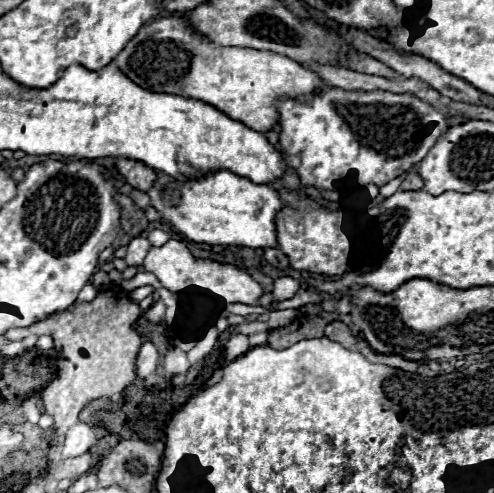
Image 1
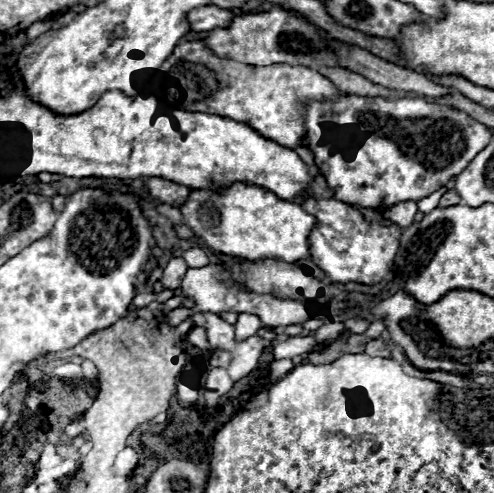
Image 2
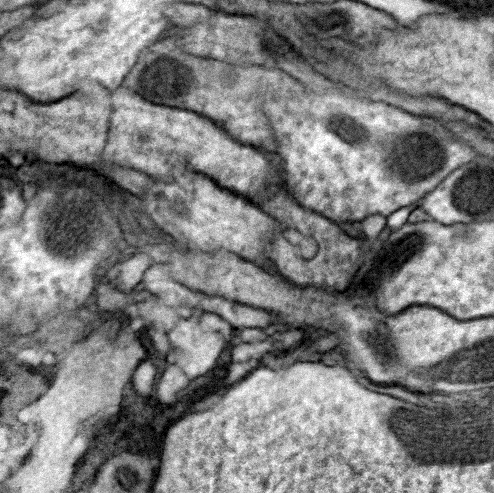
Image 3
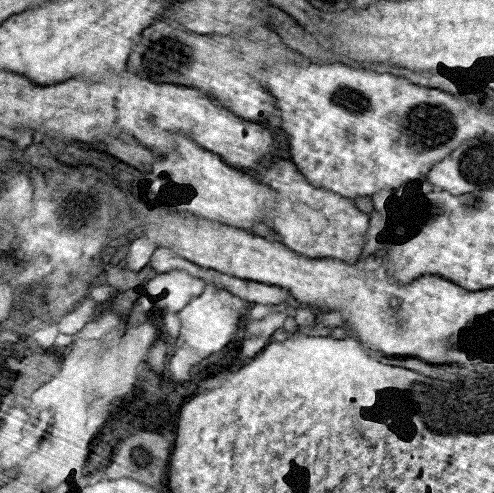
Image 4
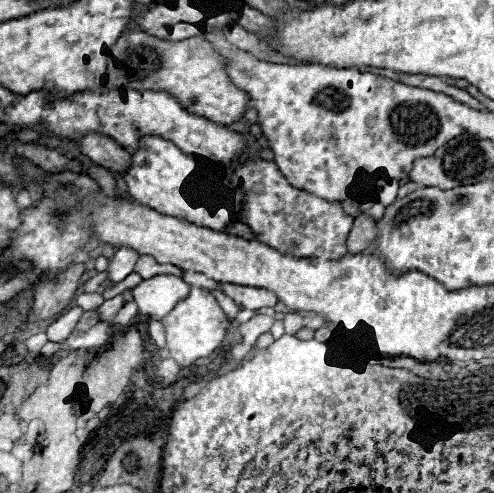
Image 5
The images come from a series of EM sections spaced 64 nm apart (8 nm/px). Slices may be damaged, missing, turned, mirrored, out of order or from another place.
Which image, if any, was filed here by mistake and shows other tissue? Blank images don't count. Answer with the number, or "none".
none

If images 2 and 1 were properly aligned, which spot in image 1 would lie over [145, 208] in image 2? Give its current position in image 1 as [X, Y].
[106, 186]

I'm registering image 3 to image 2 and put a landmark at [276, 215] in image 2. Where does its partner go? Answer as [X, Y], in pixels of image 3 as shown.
[245, 218]

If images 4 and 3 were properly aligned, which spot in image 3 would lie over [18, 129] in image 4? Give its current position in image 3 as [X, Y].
[11, 147]

